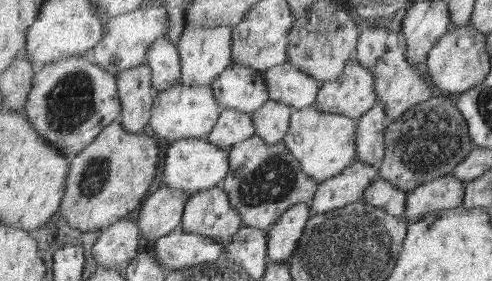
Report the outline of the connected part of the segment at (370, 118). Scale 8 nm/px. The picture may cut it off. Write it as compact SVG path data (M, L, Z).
M376 103L360 119L357 130L357 160L379 168L385 157L385 134L390 123L384 103Z

